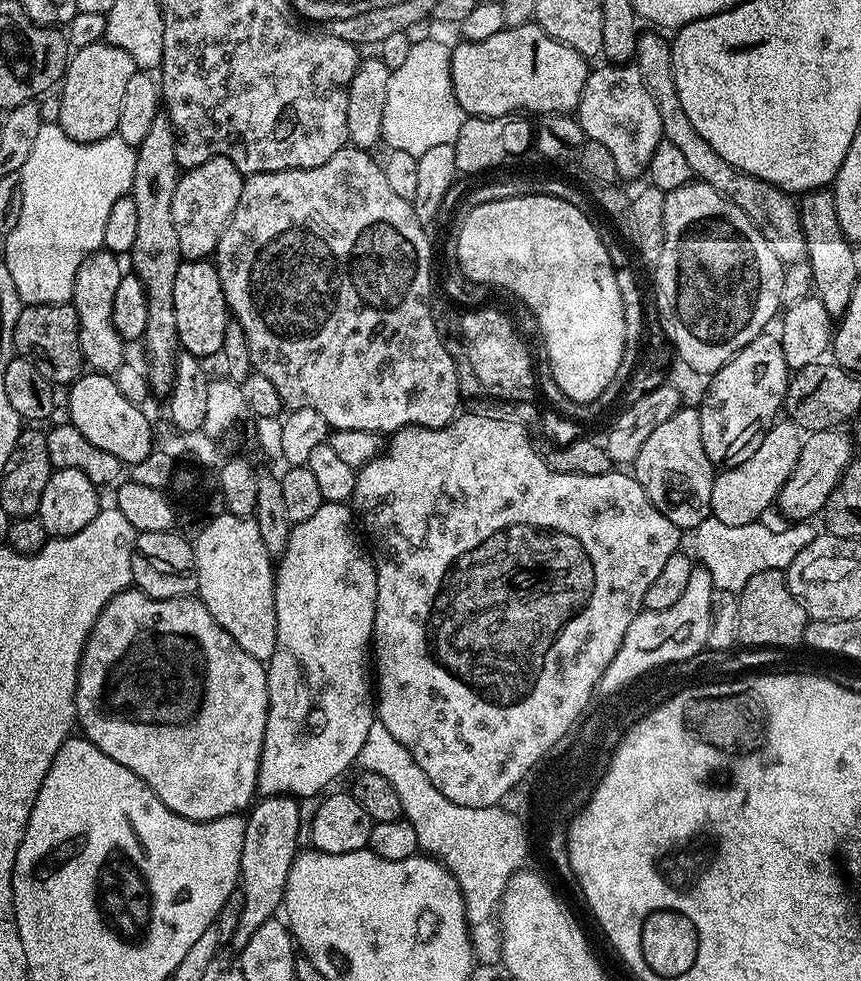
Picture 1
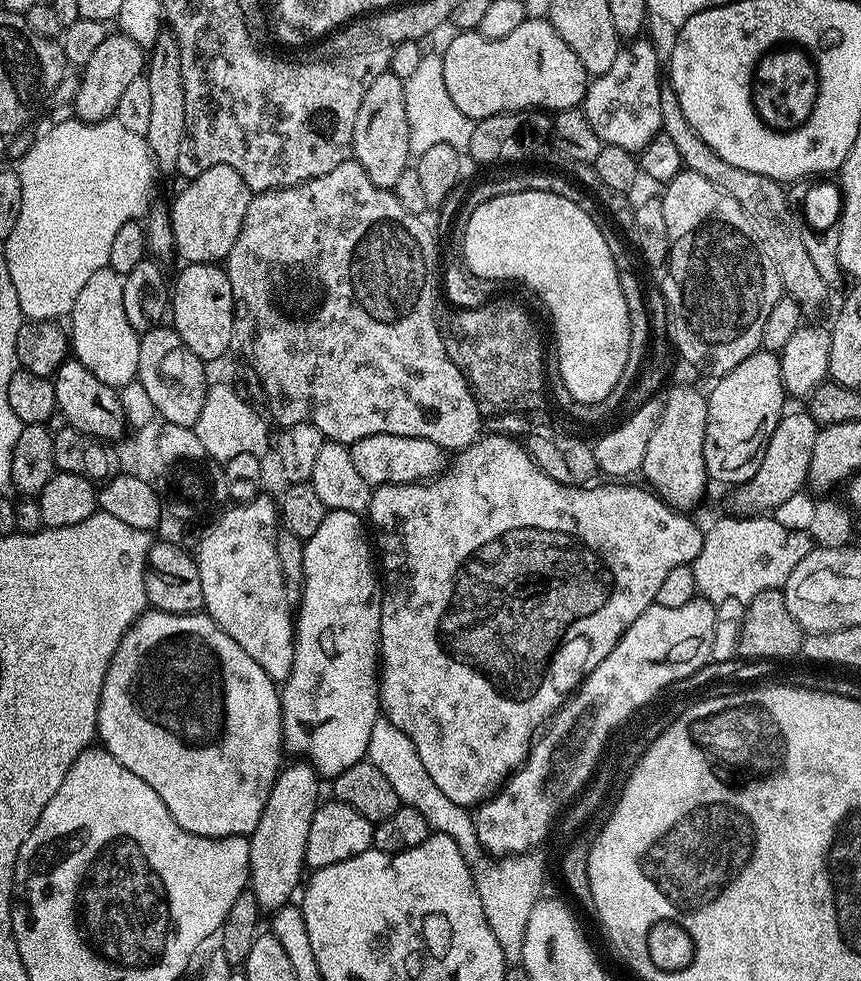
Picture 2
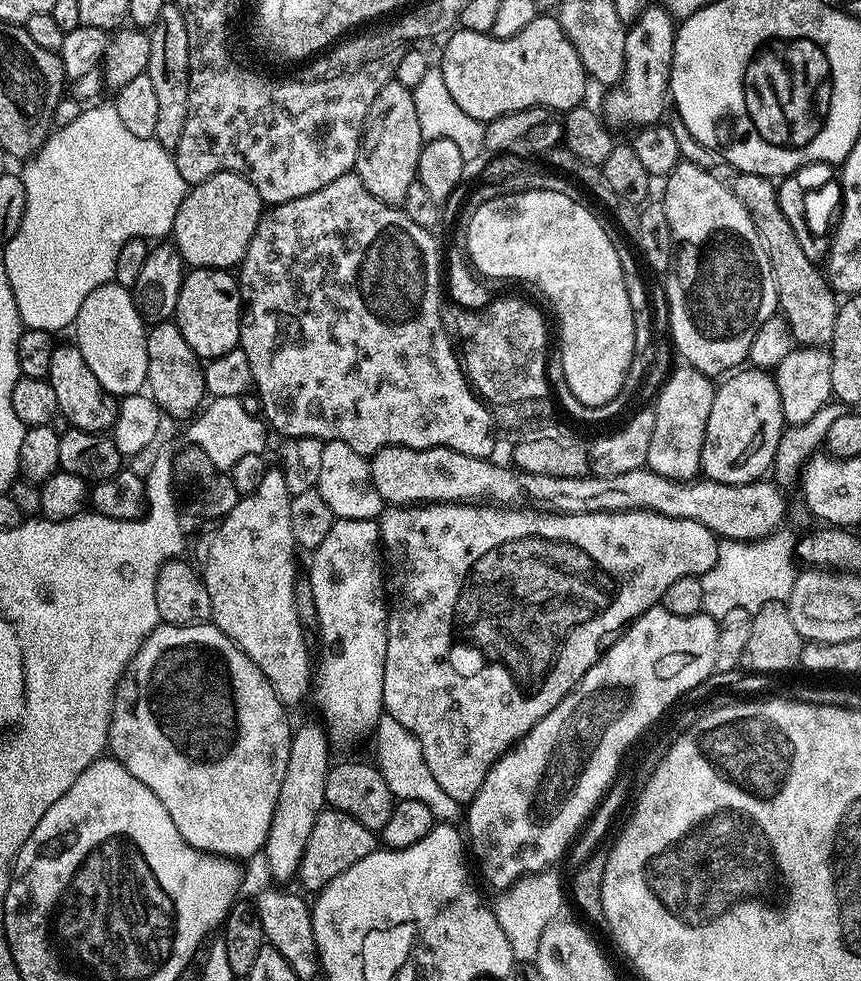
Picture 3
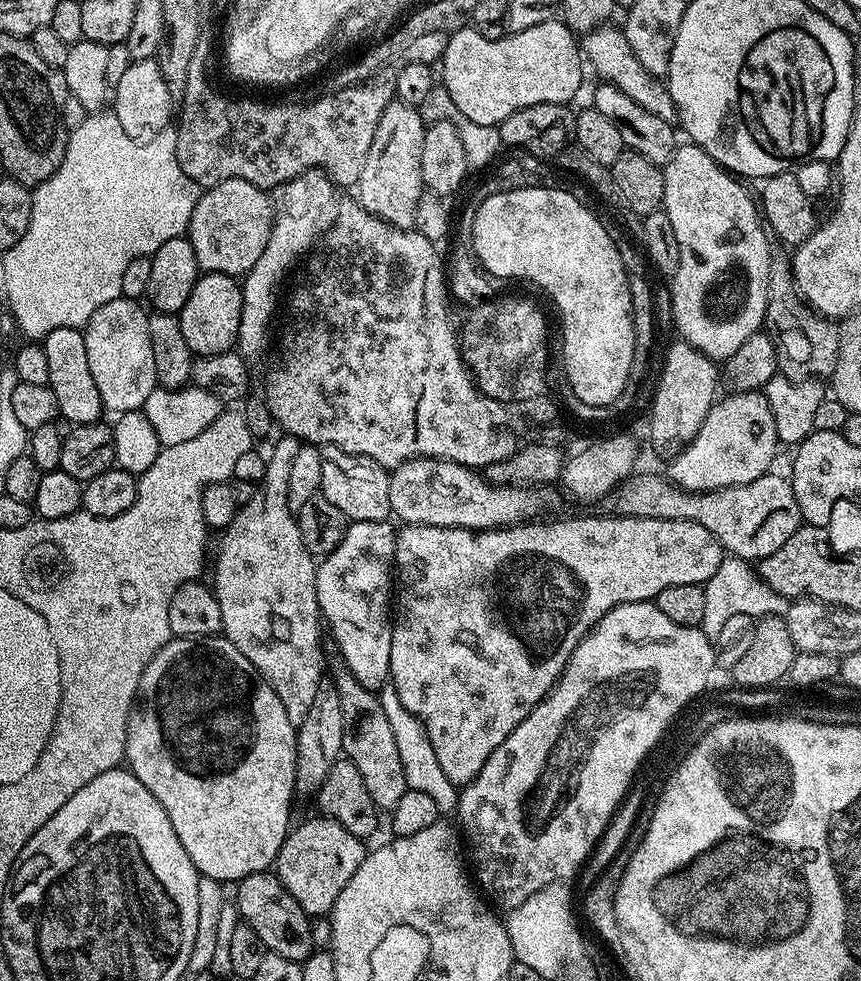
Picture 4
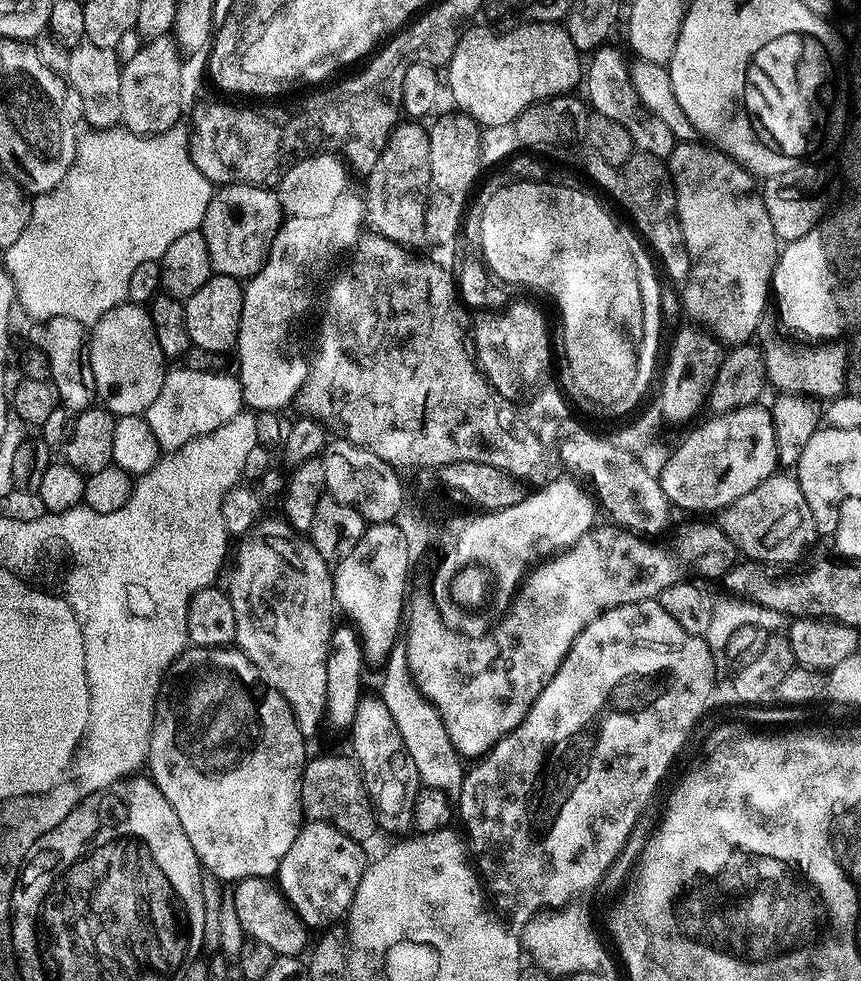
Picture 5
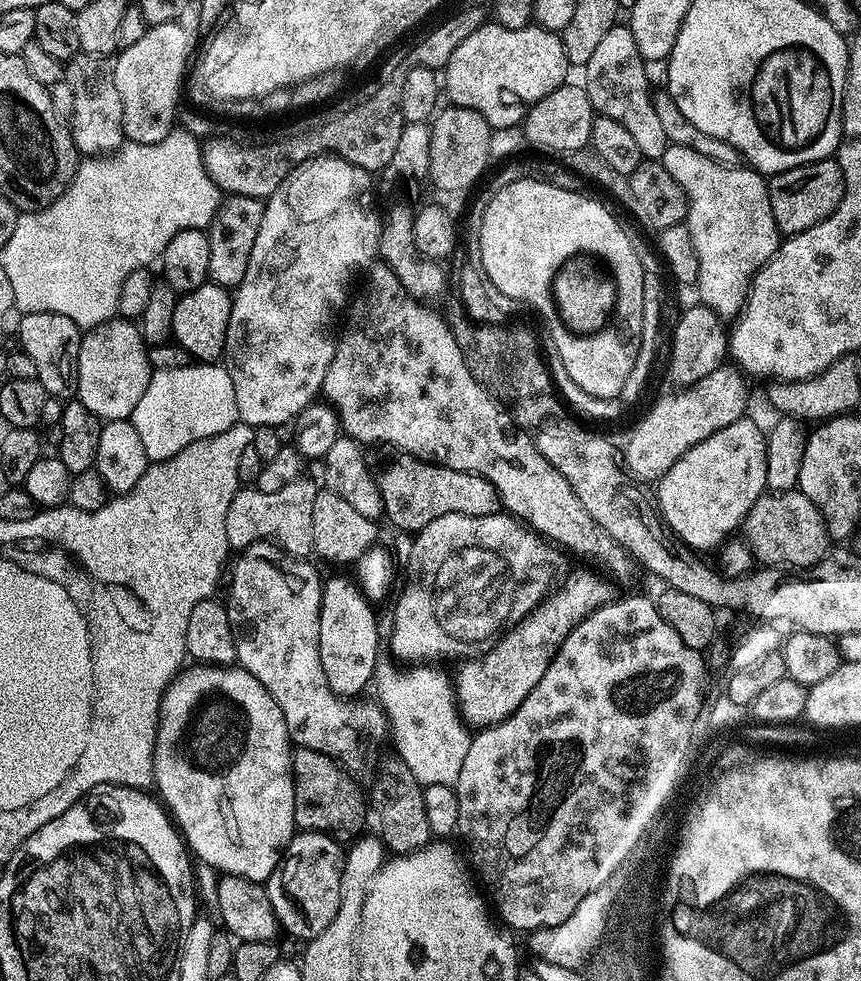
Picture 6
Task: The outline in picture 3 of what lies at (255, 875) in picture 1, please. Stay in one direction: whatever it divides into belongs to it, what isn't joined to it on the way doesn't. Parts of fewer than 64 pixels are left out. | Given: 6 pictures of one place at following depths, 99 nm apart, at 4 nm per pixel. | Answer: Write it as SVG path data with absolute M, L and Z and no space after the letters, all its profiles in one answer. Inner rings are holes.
M323 723L304 724L292 733L290 762L286 762L286 778L282 778L282 790L278 790L278 802L274 806L274 818L270 822L270 834L262 849L262 856L268 859L273 881L284 882L287 876L295 877L300 870L300 858L306 848L306 838L318 822L318 814L326 805L326 774L330 767L328 760L328 736Z

